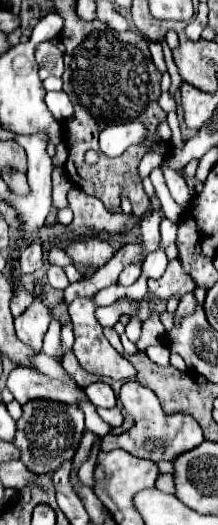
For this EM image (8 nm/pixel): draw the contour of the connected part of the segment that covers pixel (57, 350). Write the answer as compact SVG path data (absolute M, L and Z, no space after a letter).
M49 307L49 317L51 317L51 323L49 323L49 329L43 339L43 351L51 351L49 355L61 355L61 323L53 317L51 313L51 307Z

